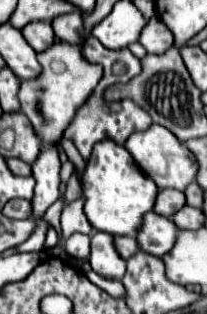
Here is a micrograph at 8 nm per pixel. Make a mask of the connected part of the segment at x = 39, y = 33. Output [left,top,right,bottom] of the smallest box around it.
[20,22,54,52]

